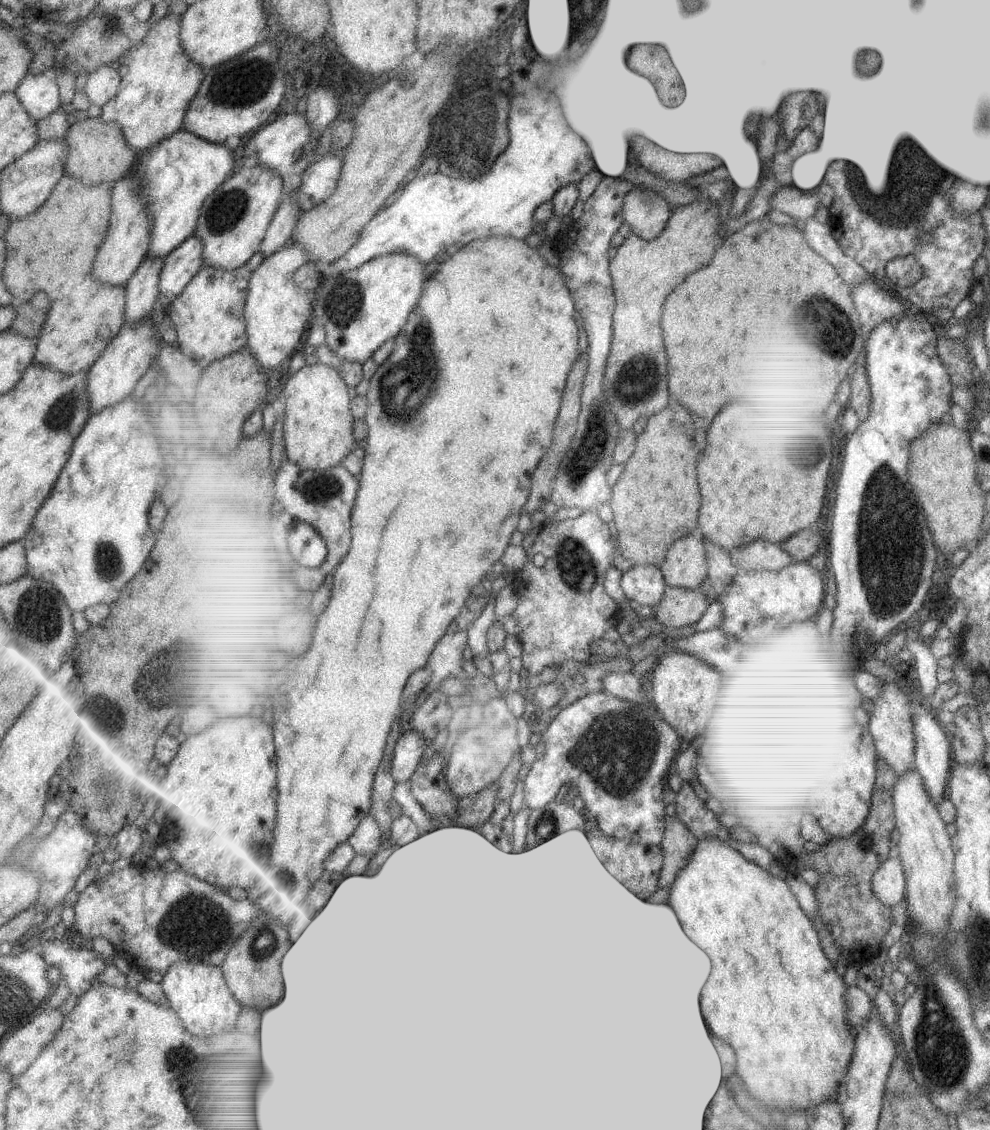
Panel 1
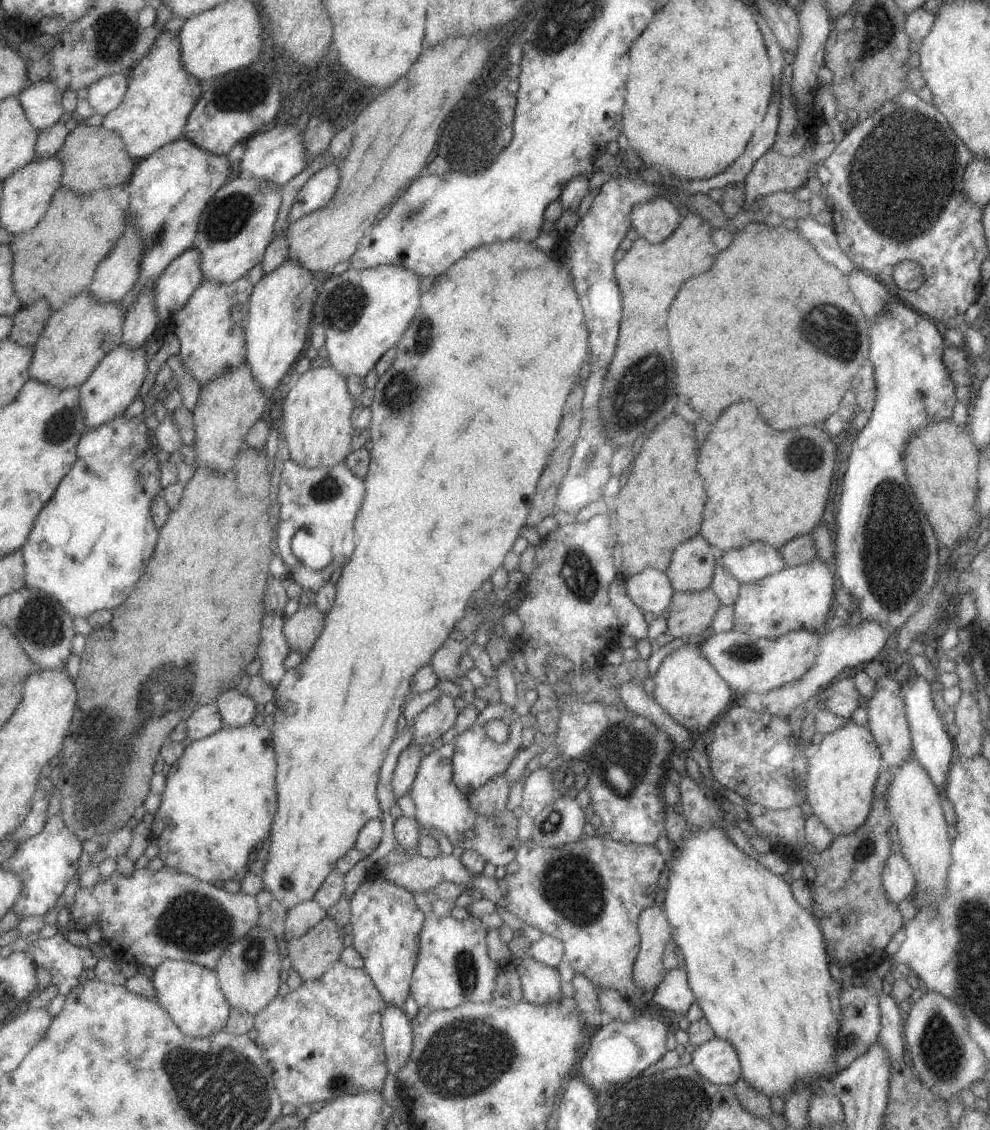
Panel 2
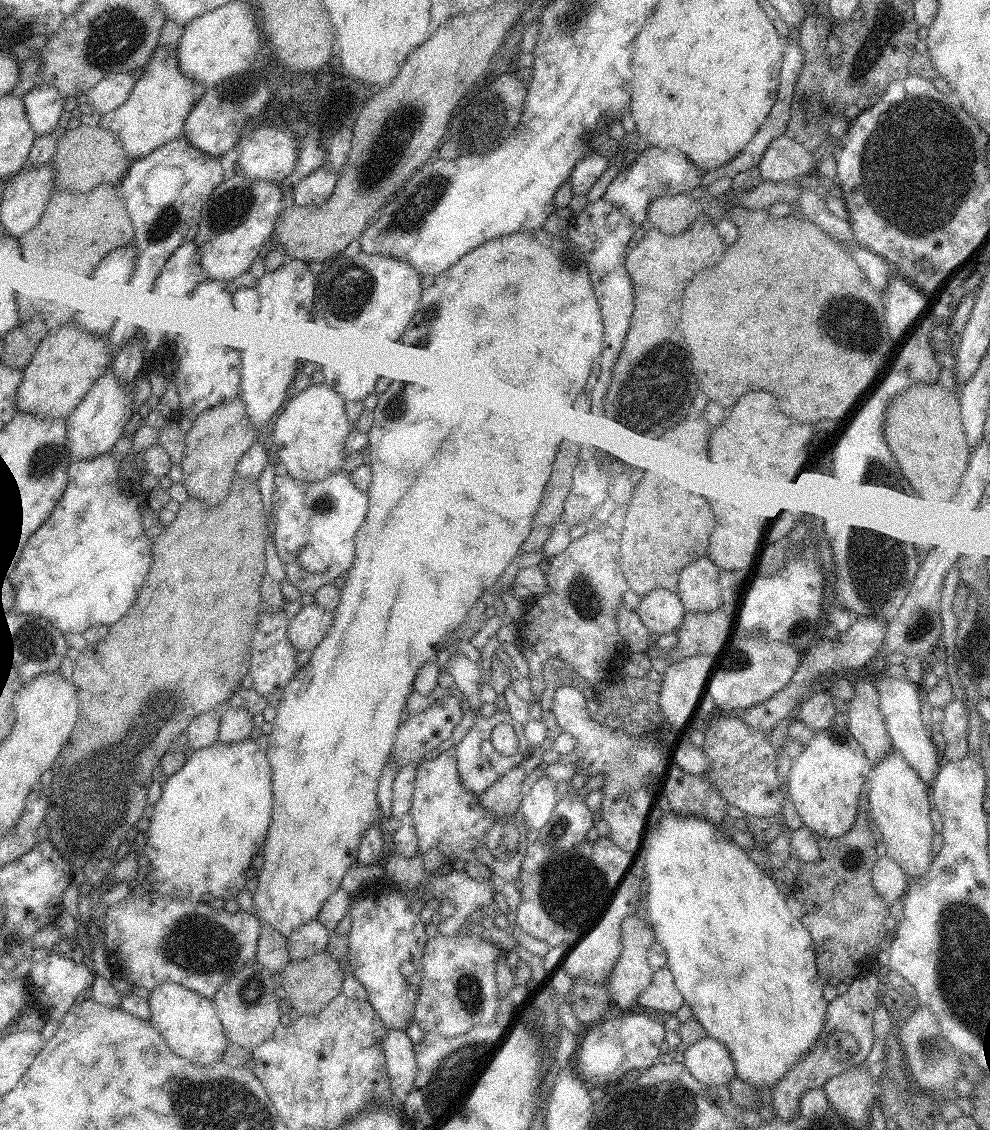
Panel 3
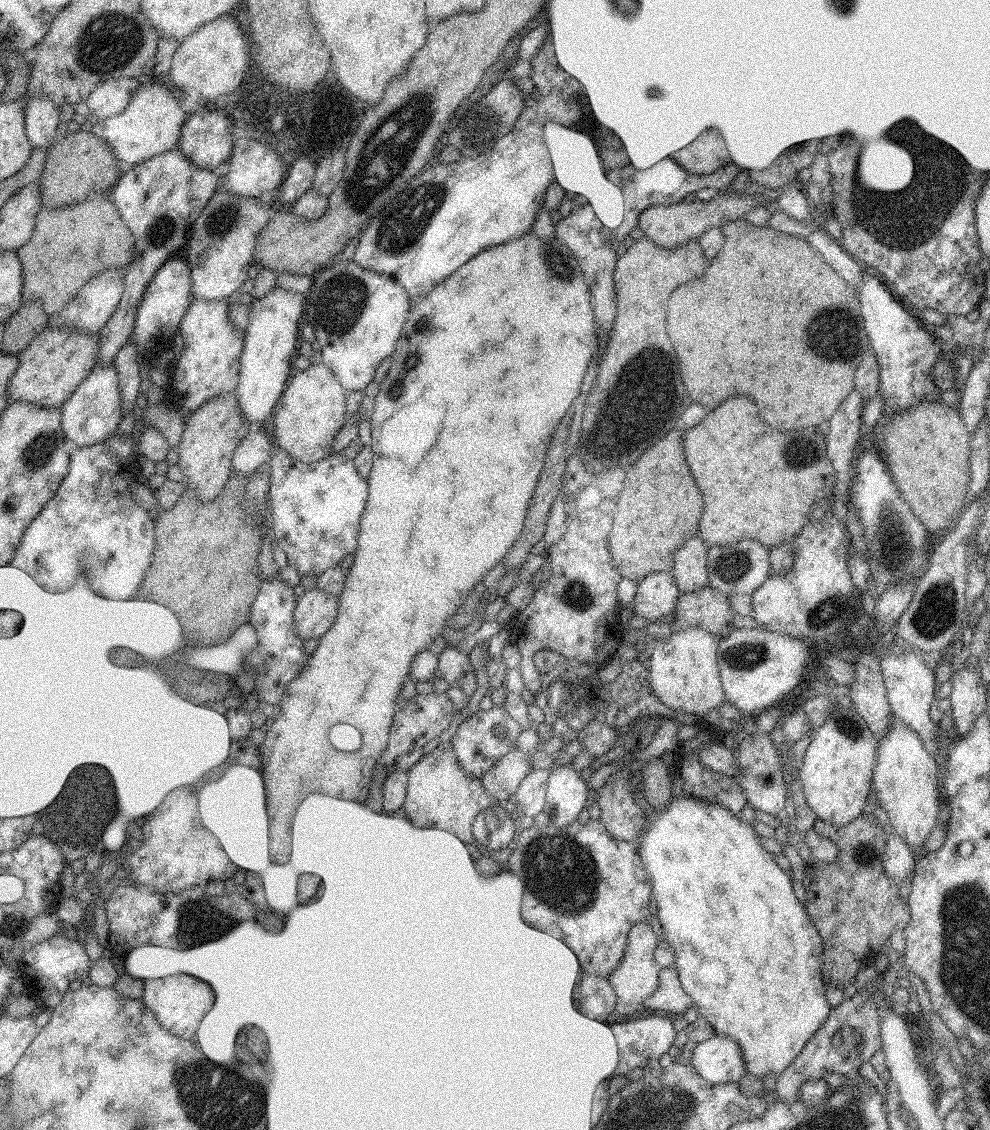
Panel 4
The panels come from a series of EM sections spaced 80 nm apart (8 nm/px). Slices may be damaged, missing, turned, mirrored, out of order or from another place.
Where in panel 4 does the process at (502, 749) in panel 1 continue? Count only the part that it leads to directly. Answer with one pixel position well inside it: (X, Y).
(476, 749)

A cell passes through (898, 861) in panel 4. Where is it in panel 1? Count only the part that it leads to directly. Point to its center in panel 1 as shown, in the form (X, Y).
(889, 880)

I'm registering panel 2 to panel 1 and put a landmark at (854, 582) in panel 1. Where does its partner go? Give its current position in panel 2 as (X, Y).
(859, 586)

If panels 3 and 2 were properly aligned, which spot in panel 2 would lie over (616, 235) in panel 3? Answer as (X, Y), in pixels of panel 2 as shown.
(605, 244)

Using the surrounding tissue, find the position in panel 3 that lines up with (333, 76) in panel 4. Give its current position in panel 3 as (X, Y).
(337, 68)

